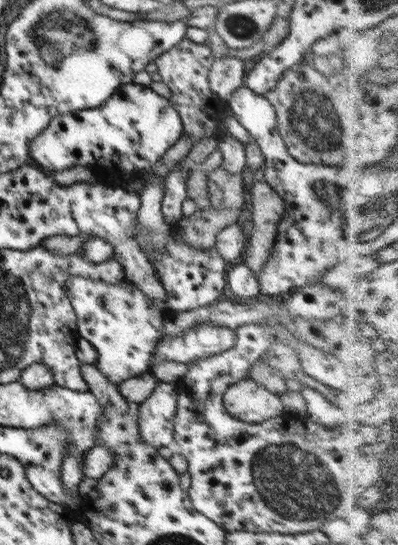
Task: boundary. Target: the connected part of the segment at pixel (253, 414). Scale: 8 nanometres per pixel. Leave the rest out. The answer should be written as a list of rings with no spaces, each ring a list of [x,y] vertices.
[[[249,377],[226,389],[224,408],[233,418],[250,424],[273,420],[285,411],[280,395],[268,392]]]

